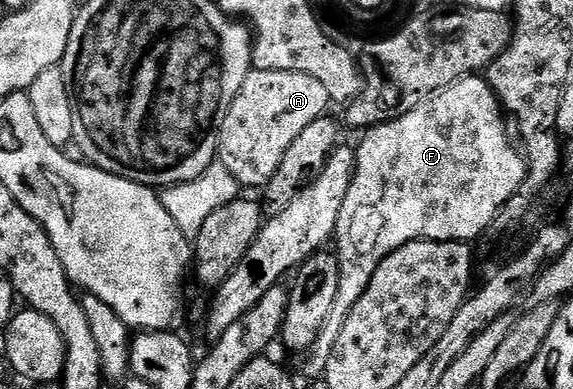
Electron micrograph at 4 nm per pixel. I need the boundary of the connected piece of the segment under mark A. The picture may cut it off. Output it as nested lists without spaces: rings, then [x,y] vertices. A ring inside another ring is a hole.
[[[288,70],[251,71],[222,123],[222,135],[218,138],[220,163],[231,172],[243,189],[265,189],[266,183],[280,170],[288,148],[312,122],[316,122],[316,118],[327,115],[329,108],[326,107],[331,107],[331,104],[328,90],[324,90],[323,84],[316,82],[316,78],[308,78],[308,74],[292,74]]]

